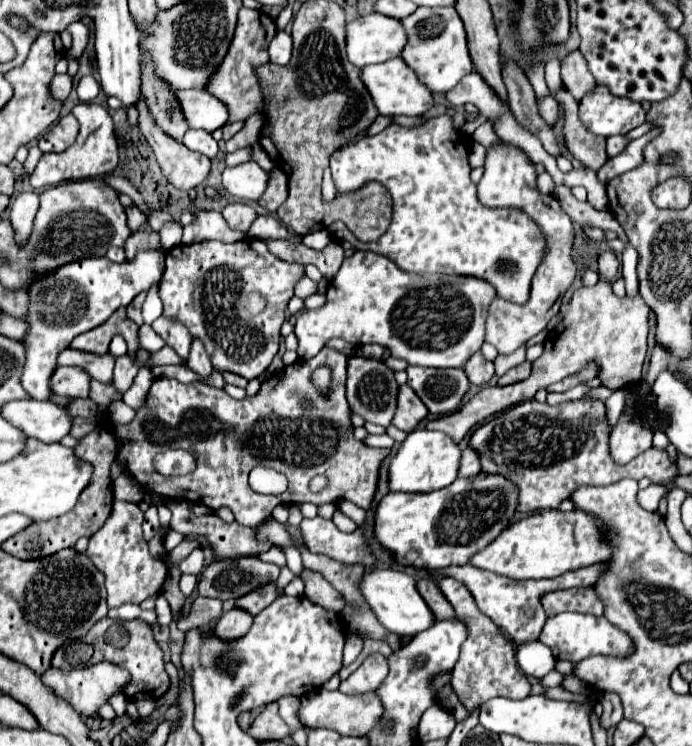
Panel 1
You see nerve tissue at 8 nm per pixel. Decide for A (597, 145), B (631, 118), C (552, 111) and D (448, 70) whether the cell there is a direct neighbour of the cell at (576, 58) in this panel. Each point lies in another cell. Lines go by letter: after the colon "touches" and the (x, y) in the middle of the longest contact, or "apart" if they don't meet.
A: touches (570, 92)
B: touches (586, 93)
C: apart
D: apart

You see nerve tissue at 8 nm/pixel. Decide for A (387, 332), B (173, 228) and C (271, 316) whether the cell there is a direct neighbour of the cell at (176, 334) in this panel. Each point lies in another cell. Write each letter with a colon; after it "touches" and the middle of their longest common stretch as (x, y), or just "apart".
A: apart
B: apart
C: touches (181, 323)

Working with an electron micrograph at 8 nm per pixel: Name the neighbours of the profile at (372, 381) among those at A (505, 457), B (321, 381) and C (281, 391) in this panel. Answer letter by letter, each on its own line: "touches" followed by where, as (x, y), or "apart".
A: apart
B: apart
C: touches (345, 386)

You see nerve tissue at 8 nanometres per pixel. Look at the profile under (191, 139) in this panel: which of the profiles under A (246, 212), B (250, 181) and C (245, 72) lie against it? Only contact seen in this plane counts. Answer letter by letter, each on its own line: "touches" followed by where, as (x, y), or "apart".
A: apart
B: apart
C: apart

